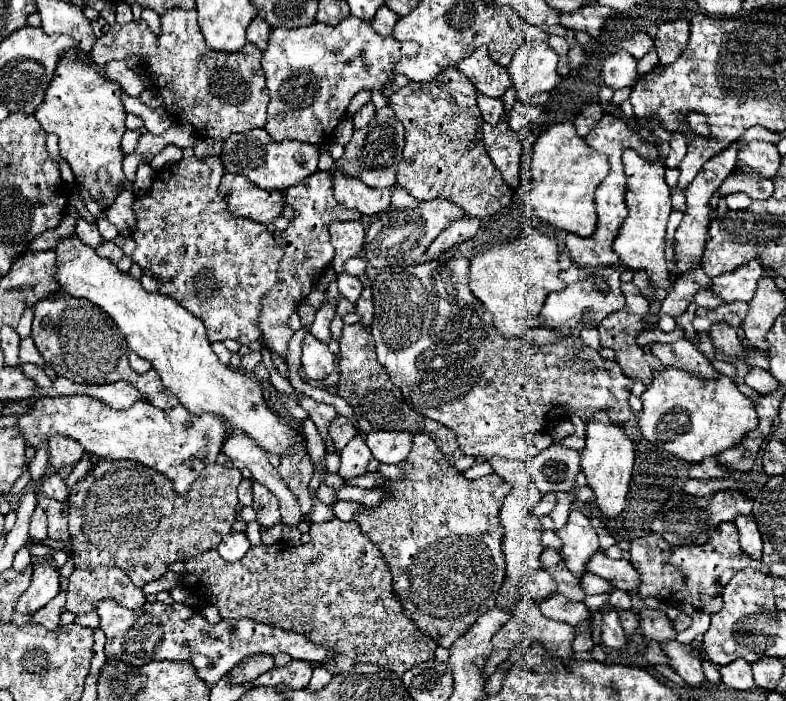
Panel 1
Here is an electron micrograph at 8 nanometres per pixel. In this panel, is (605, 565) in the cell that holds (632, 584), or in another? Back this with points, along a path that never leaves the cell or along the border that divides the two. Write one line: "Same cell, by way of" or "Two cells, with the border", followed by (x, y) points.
Same cell, by way of (630, 581)

